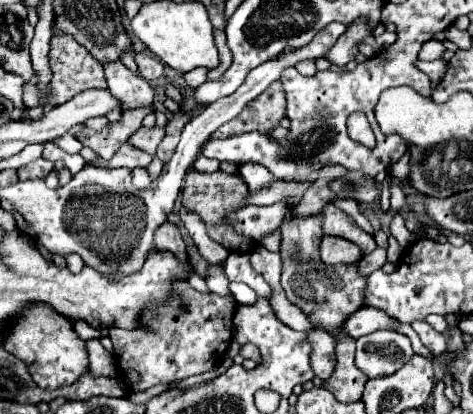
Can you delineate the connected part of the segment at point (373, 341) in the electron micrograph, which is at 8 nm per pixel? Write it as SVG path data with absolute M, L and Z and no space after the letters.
M379 330L357 340L355 364L367 378L391 376L413 358L411 340L393 330Z

